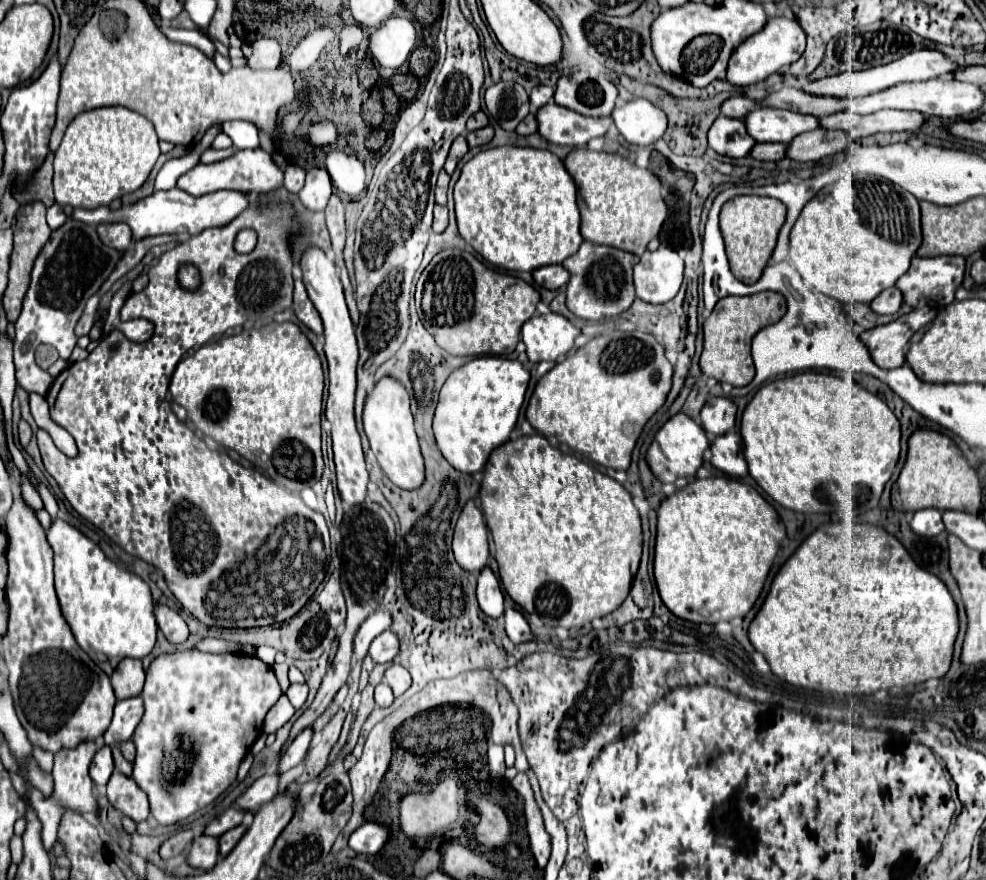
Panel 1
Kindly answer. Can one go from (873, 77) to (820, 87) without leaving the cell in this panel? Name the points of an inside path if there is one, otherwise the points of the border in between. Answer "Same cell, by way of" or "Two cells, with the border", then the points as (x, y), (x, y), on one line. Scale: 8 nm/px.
Same cell, by way of (845, 82)

